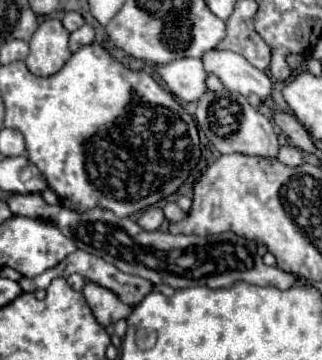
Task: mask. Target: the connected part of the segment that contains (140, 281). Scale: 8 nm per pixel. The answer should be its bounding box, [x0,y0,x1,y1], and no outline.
[18,250,154,306]

